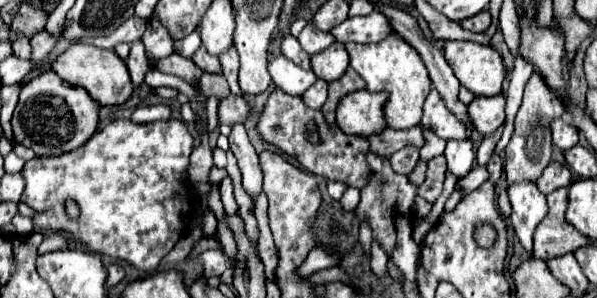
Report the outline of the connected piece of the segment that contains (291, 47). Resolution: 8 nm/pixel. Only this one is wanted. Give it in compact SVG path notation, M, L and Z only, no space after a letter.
M287 35L287 37L281 41L281 53L283 53L287 59L291 59L293 63L297 63L299 67L303 67L303 69L309 69L309 67L311 67L311 65L309 65L309 55L301 49L297 37L293 37L293 35Z

